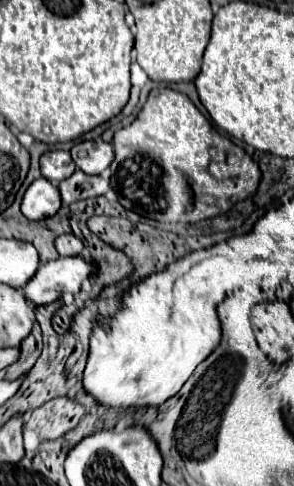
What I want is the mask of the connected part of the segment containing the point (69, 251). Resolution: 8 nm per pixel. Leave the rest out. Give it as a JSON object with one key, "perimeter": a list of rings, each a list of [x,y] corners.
{"perimeter":[[[67,233],[67,235],[61,235],[59,239],[55,239],[55,247],[57,247],[61,257],[71,257],[71,255],[81,255],[85,245],[79,237]]]}

